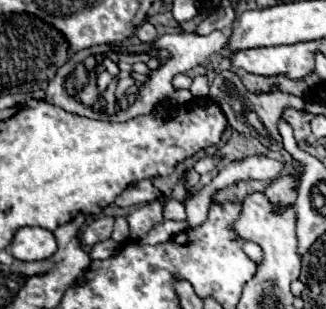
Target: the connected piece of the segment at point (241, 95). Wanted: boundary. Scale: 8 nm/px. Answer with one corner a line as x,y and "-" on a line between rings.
220,71
210,85
208,97
214,97
214,101
218,101
222,105
222,111
226,113
228,123
234,131
254,135
262,145
266,145
272,151
282,149
282,137
276,129
276,123
278,123
280,115
284,113
284,109
286,107
304,109
302,97
294,97
294,95
288,95
288,93
282,93
282,91
260,91
260,93
248,91
234,71

